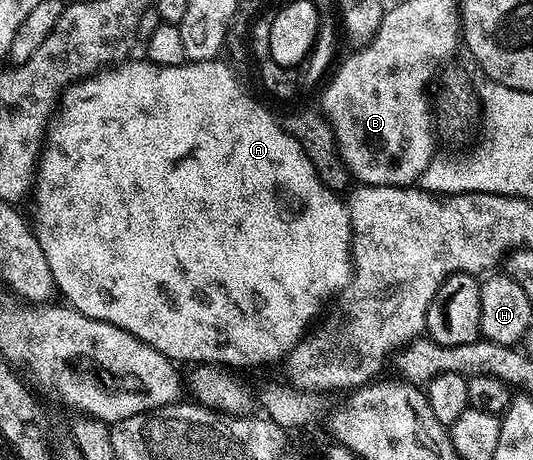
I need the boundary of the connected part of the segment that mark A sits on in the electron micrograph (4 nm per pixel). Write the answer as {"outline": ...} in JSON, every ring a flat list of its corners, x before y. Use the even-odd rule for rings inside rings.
{"outline":[[124,60,115,68,104,68,95,76,79,79,65,89,59,103,58,109,46,131,46,137,42,143,40,157,36,168,34,179,34,198,36,203,32,206,30,222,35,229,38,242,46,254,46,261,50,264,50,272,53,273,55,289,64,293,67,305,74,310,81,310,86,316,94,320,102,320,130,332,138,340,150,344,158,352,162,352,167,358,171,358,177,364,215,364,221,368,235,368,234,366,268,366,271,362,279,363,288,357,290,351,296,347,300,339,308,333,310,327,317,321,318,315,325,309,324,301,328,297,339,295,351,277,352,267,352,229,350,228,350,216,345,199,337,191,326,188,322,180,318,180,318,172,314,172,314,164,306,160,306,152,294,139,287,134,283,125,264,106,259,106,246,91,240,87,238,79,232,75,230,67,224,60,213,60,210,62,188,62,183,66,155,66,153,62,141,60,132,62]]}

